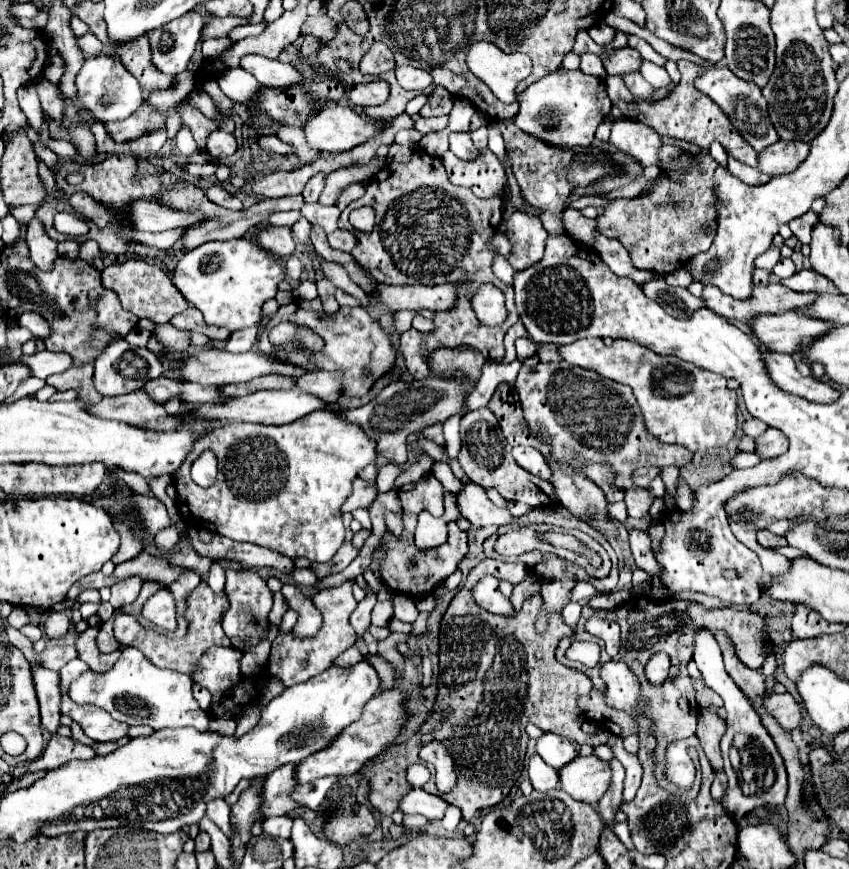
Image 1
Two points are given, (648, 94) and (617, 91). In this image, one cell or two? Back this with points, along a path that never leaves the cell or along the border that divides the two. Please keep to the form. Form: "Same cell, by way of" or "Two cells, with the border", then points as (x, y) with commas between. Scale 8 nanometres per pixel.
Two cells, with the border (622, 76), (622, 79), (624, 80), (626, 87), (629, 89), (629, 91), (632, 93), (633, 97), (637, 101)

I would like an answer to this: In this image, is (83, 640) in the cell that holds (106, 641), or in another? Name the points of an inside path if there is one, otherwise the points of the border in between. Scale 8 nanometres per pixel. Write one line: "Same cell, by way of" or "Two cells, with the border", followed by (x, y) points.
Two cells, with the border (99, 627), (97, 644), (100, 648), (100, 651), (103, 651), (105, 654), (108, 654), (118, 649), (121, 649)

